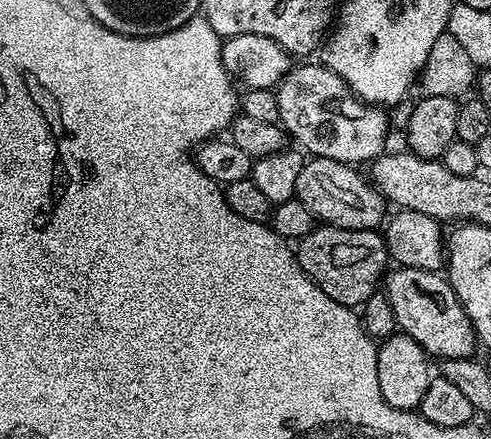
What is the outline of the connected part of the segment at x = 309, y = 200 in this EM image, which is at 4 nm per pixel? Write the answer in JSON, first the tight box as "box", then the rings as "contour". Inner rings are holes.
{"box":[295,158,389,231],"contour":[[[308,158],[303,164],[301,174],[297,176],[295,198],[301,201],[301,205],[305,205],[305,209],[309,209],[311,216],[320,224],[350,231],[374,231],[388,218],[389,204],[370,178],[364,172],[362,175],[359,171],[362,170],[358,166],[348,165],[341,161]]]}

